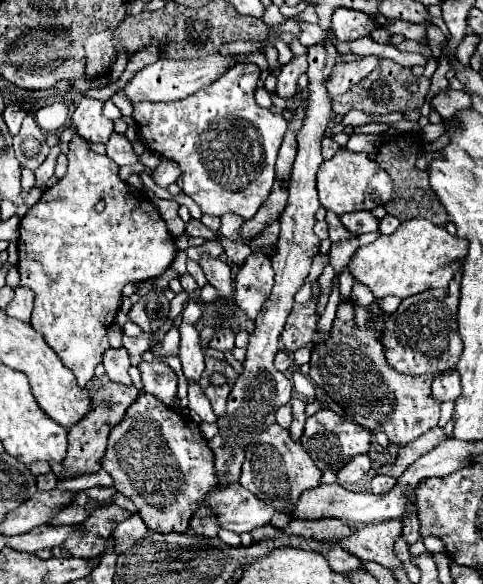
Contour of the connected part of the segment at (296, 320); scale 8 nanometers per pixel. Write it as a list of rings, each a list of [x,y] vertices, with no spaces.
[[[310,299],[302,305],[294,305],[292,313],[288,315],[286,327],[282,331],[282,341],[286,345],[288,351],[296,351],[300,349],[304,343],[320,343],[324,339],[328,339],[330,333],[316,333],[316,323],[318,323],[318,315],[316,315],[316,301]]]

